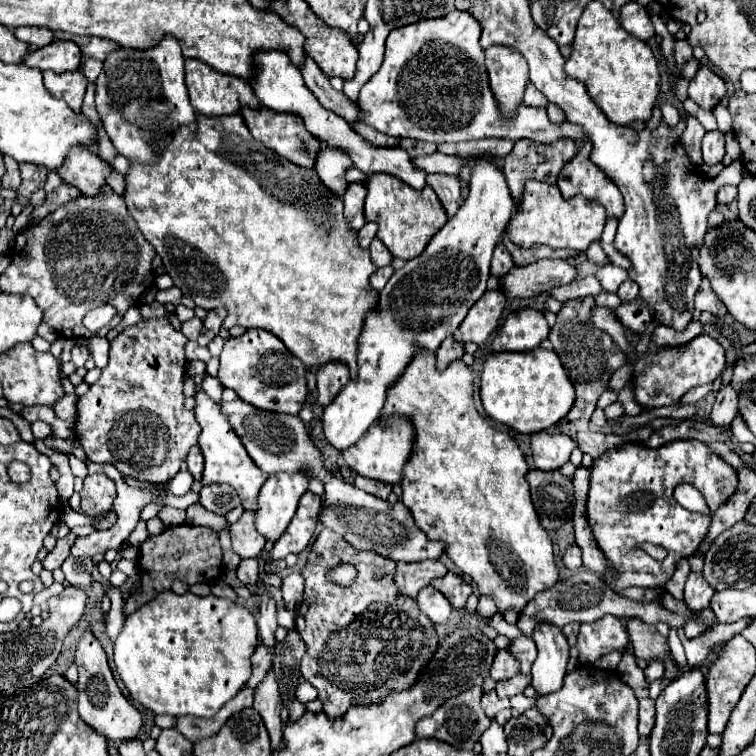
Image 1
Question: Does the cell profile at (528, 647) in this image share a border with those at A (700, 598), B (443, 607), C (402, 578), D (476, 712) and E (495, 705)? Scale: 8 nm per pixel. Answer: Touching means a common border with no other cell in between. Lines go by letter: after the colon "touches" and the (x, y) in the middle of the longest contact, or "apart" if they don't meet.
A: apart
B: apart
C: apart
D: apart
E: apart

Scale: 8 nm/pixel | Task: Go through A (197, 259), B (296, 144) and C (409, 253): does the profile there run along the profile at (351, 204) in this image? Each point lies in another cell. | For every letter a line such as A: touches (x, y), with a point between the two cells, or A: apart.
A: touches (345, 217)
B: apart
C: touches (364, 201)

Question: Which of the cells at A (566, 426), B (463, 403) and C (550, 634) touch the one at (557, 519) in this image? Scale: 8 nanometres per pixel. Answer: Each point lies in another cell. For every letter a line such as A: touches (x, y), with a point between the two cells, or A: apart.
A: apart
B: touches (534, 506)
C: apart

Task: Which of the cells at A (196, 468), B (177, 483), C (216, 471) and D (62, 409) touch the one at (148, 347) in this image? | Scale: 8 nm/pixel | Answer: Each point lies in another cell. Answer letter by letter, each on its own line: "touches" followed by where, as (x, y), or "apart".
A: touches (190, 450)
B: touches (174, 476)
C: touches (198, 425)
D: touches (76, 410)

